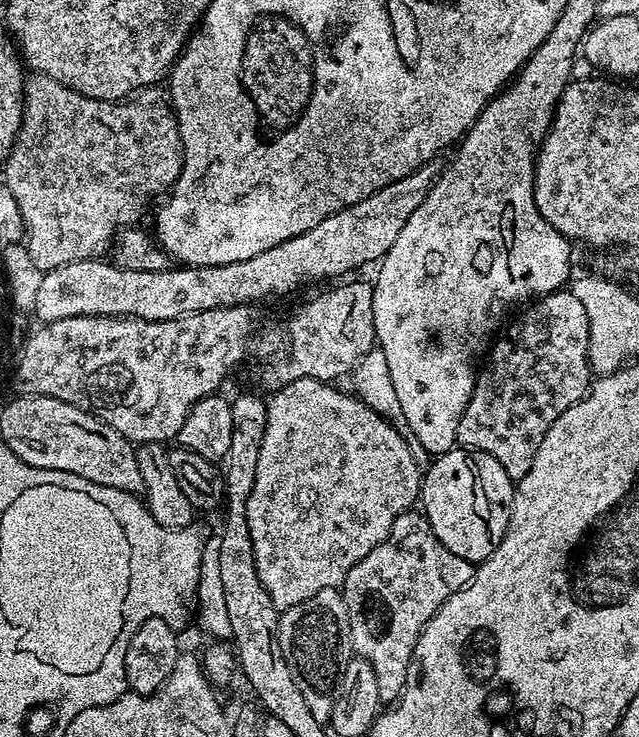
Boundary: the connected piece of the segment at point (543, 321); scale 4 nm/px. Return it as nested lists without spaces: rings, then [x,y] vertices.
[[[571,290],[541,296],[524,310],[520,321],[491,345],[456,436],[457,445],[490,454],[513,482],[530,470],[546,430],[588,395],[594,376],[588,366],[590,326],[586,310]]]

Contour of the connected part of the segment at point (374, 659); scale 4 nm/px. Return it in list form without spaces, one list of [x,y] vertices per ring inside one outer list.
[[[416,510],[403,512],[394,522],[388,537],[355,564],[350,574],[346,574],[342,595],[348,611],[350,648],[374,670],[381,701],[395,702],[400,699],[400,691],[406,682],[406,670],[412,660],[412,651],[422,630],[455,592],[471,582],[473,575],[474,565],[466,558],[458,558],[458,554],[450,554],[450,550],[446,550],[446,546],[438,542],[438,534],[434,534],[427,518]]]

